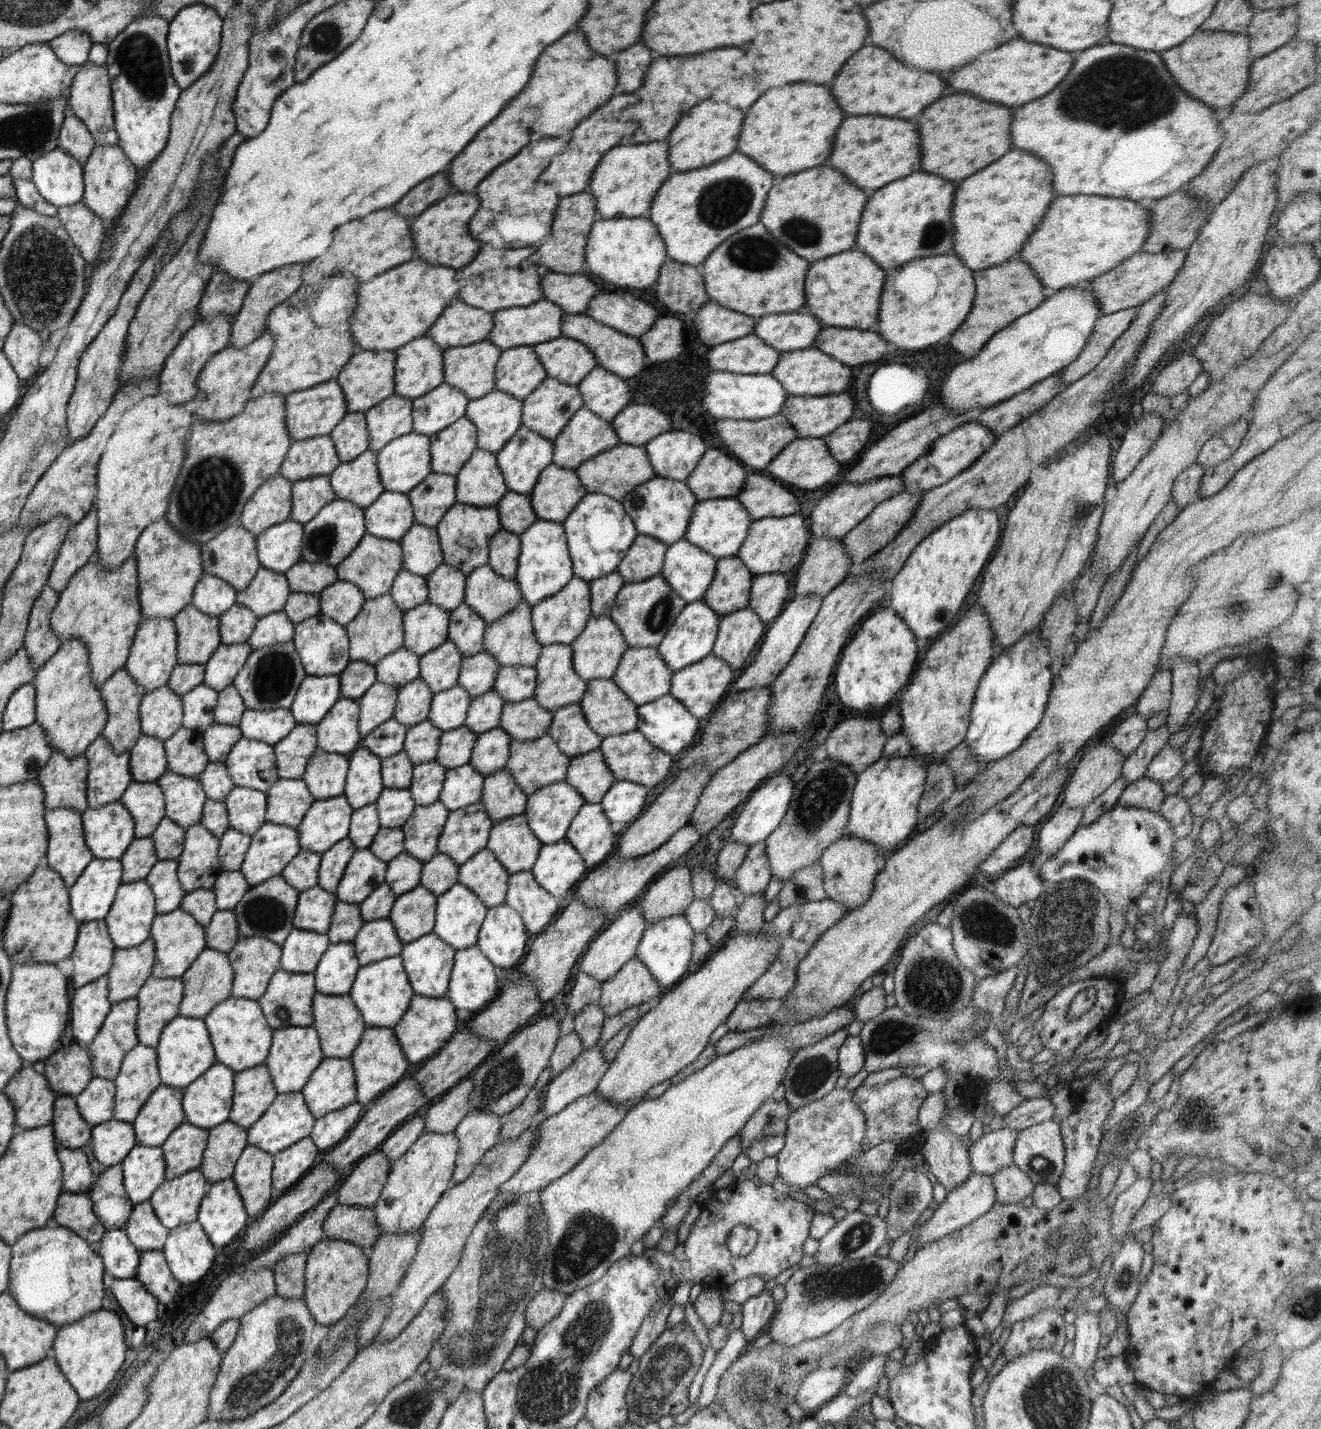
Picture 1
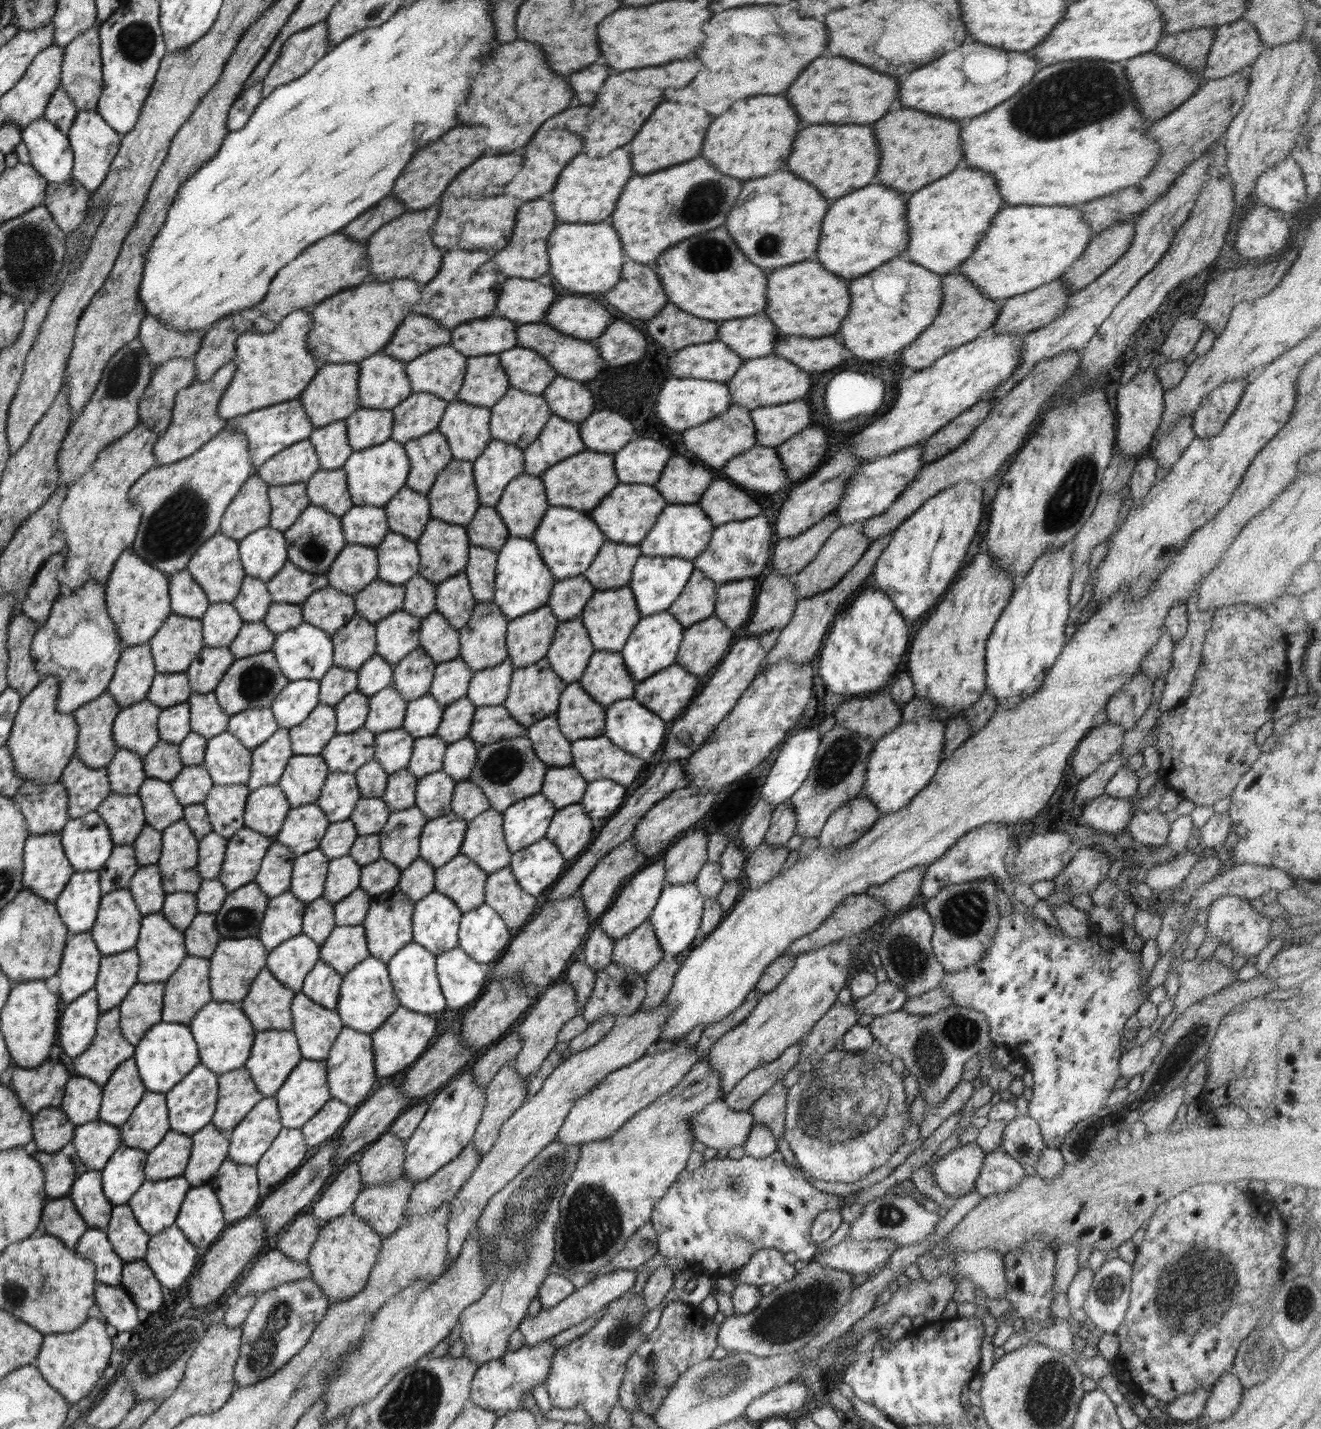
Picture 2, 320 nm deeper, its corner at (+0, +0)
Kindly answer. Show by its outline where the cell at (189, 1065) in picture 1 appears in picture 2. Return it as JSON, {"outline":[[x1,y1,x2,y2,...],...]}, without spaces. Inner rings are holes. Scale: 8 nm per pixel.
{"outline":[[158,1022,144,1034,133,1054,146,1091,168,1093,199,1062,199,1050,188,1025]]}

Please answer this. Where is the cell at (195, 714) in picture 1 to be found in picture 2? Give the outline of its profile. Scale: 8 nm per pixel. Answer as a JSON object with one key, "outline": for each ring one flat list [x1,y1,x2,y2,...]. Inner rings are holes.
{"outline":[[188,701,166,707,159,714,160,740,180,744,190,730,190,705]]}

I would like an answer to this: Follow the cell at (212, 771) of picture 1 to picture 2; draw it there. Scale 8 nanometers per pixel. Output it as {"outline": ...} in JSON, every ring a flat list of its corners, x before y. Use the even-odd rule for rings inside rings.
{"outline":[[203,765,182,767,176,778,169,782,174,796,182,806,200,804,206,800,213,780]]}

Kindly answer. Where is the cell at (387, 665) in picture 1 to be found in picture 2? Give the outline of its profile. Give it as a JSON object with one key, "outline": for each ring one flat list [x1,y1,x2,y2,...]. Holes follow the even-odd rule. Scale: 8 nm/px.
{"outline":[[376,653,362,664,357,673,357,690,369,697,390,686,393,681,393,665]]}

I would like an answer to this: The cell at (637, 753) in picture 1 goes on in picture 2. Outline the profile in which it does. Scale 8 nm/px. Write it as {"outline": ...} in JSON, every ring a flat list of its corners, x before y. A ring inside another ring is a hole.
{"outline":[[605,734,571,741,572,763,588,781,608,779,629,787,646,760,616,746]]}

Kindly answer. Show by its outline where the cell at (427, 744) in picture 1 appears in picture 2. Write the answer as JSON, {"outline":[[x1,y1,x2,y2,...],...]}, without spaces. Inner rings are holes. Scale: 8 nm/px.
{"outline":[[402,727,375,733,374,760,383,766,383,769,392,774,406,769,414,752,414,738]]}

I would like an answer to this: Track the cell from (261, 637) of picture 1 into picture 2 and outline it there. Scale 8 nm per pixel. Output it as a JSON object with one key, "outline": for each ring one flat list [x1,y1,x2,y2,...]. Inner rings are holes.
{"outline":[[264,622,244,623,236,638,229,644,235,660,271,650,276,634,272,634]]}

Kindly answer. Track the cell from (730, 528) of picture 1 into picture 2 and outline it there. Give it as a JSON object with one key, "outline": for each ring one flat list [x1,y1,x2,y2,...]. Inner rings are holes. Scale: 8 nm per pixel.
{"outline":[[697,503,670,504,660,512,656,524,652,526,645,540,638,545,640,553,645,556,679,557,694,562,696,556,706,552,714,528,710,517,706,516,704,509]]}

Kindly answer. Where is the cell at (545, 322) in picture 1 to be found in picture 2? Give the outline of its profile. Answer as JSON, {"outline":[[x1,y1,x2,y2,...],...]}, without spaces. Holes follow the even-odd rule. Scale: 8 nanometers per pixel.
{"outline":[[488,315,455,326,450,344,464,356,498,355,517,346,517,324]]}

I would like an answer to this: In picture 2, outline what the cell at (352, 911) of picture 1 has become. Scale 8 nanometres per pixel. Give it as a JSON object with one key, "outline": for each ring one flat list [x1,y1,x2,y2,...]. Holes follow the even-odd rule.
{"outline":[[320,897,307,903,304,914,302,933,321,947,331,935,332,930,336,928,334,904]]}

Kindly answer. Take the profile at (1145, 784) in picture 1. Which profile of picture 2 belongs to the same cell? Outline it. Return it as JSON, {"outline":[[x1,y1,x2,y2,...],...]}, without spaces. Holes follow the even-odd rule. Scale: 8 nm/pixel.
{"outline":[[1102,793,1083,806,1080,823,1106,833,1126,830,1135,803,1129,798,1114,798]]}

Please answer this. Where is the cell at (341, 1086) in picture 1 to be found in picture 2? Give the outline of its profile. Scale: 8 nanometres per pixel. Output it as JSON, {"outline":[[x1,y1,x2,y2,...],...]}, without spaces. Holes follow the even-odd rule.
{"outline":[[302,1059,294,1070,288,1075,285,1083,276,1092,276,1103,282,1126,286,1128,301,1129,324,1106,328,1100,332,1100,332,1094,328,1091,327,1068,325,1060]]}

